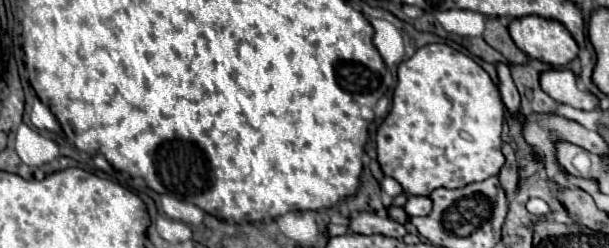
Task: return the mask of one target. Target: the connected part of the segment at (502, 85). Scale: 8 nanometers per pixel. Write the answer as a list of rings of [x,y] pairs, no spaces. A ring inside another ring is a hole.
[[[498,62],[496,64],[496,72],[498,72],[498,90],[500,90],[500,96],[502,96],[502,102],[508,106],[508,110],[518,118],[520,114],[520,96],[518,96],[518,90],[512,82],[512,74],[510,74],[510,66],[504,64],[504,62]]]

